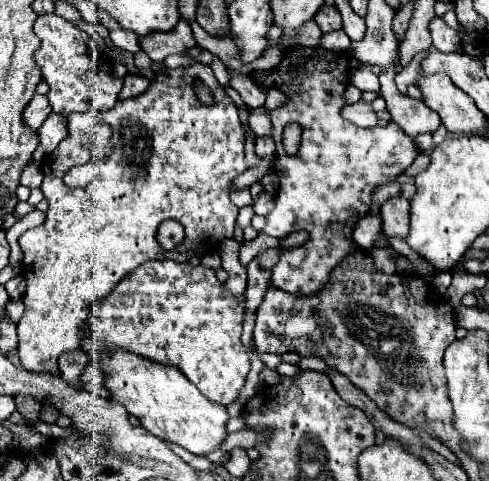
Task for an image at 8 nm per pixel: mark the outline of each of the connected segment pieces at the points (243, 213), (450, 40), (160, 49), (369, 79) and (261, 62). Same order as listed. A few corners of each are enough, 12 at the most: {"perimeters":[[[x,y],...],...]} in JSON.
{"perimeters":[[[253,203],[239,209],[236,223],[242,229],[255,215]],[[441,17],[429,25],[435,49],[451,53],[459,35]],[[181,19],[167,33],[149,33],[141,45],[153,63],[187,55],[197,43]],[[369,65],[353,69],[351,83],[381,97],[381,85]],[[267,47],[253,61],[255,69],[275,69],[283,59],[281,47]]]}

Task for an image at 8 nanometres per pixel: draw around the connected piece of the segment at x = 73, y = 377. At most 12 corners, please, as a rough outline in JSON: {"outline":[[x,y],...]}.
{"outline":[[75,349],[59,357],[61,379],[85,389],[81,379],[89,365],[85,349]]}

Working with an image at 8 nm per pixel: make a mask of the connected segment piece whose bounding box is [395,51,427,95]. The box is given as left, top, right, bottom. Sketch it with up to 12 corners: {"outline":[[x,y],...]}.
{"outline":[[421,51],[405,69],[397,72],[395,83],[403,95],[414,84],[421,70],[420,63],[427,56]]}

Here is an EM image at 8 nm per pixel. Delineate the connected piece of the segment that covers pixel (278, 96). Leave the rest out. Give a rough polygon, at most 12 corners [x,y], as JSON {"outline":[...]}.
{"outline":[[271,88],[264,107],[268,112],[286,101],[284,93]]}

